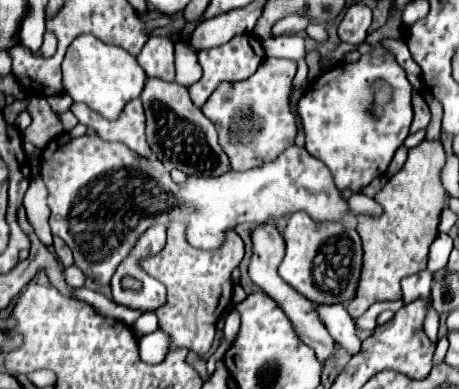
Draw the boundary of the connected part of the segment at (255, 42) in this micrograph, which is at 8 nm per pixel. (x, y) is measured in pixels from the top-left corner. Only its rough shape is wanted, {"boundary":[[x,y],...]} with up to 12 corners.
{"boundary":[[254,34],[200,50],[204,74],[188,86],[200,108],[220,82],[246,80],[264,60]]}

